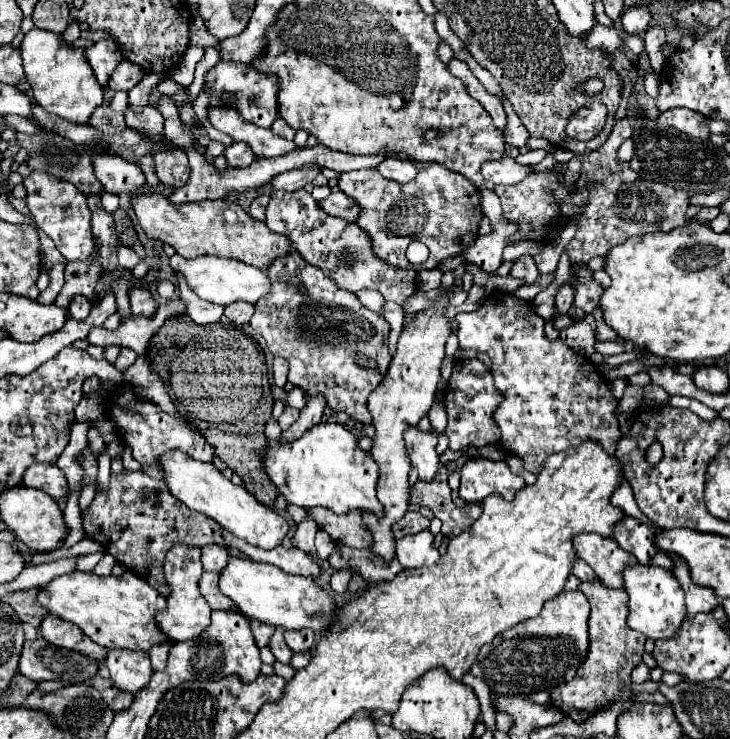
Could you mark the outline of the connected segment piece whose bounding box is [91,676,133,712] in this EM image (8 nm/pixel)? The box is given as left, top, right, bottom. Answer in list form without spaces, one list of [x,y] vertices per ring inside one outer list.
[[[95,676],[95,678],[91,680],[91,684],[101,692],[101,696],[103,696],[105,702],[109,704],[109,708],[115,710],[115,712],[129,708],[131,702],[133,702],[133,694],[129,694],[129,692],[125,692],[125,690],[119,690],[119,688],[113,686],[113,684],[105,684],[105,678],[101,678],[101,676]]]

